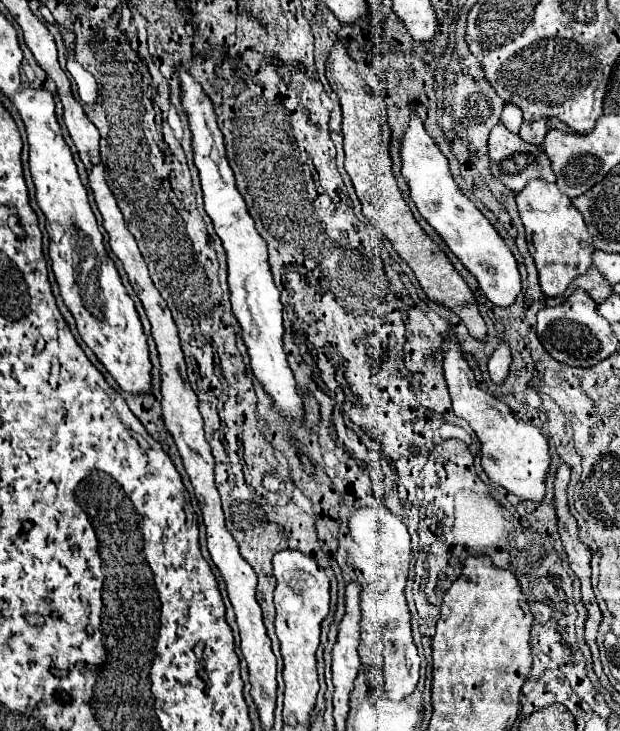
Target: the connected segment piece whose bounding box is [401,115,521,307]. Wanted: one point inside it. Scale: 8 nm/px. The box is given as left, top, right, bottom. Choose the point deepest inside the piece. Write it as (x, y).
(464, 229)

